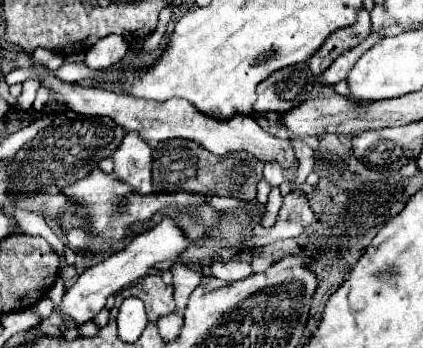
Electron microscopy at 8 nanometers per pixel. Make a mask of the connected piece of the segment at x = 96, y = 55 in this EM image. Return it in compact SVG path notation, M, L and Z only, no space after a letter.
M106 36L102 40L98 40L88 52L86 52L86 60L84 64L88 68L110 68L112 64L120 62L128 52L128 42L122 36Z

